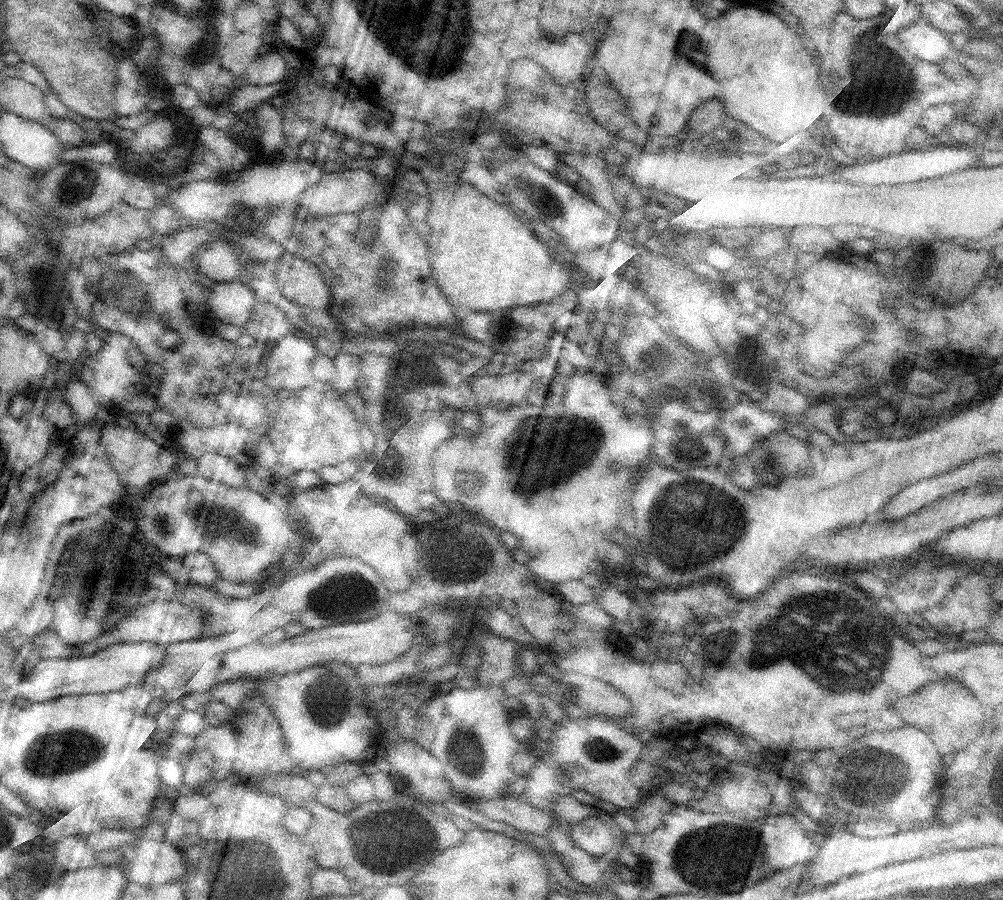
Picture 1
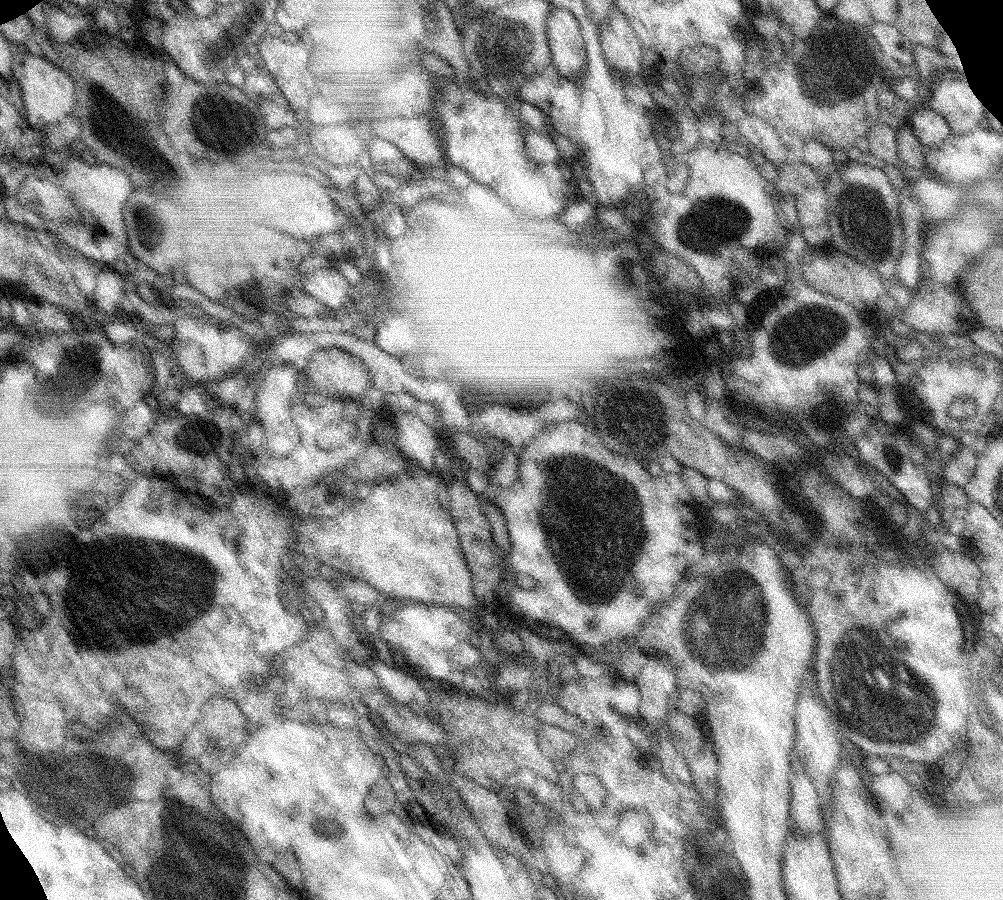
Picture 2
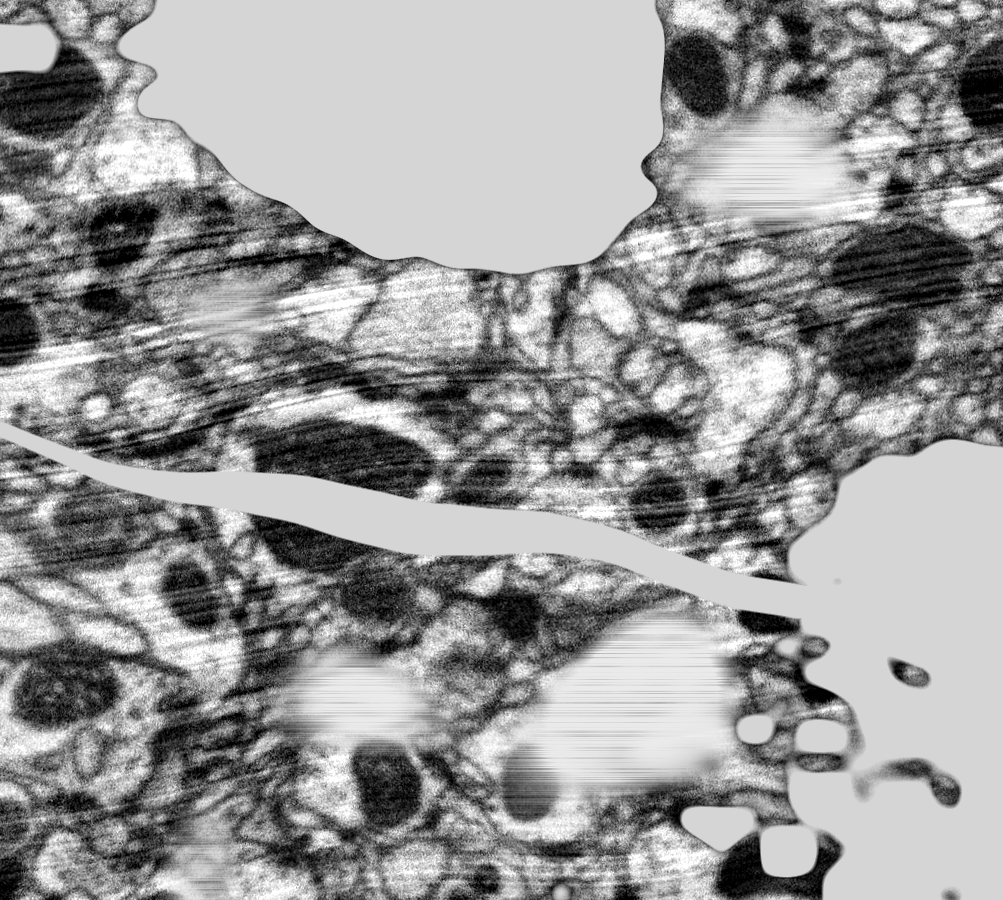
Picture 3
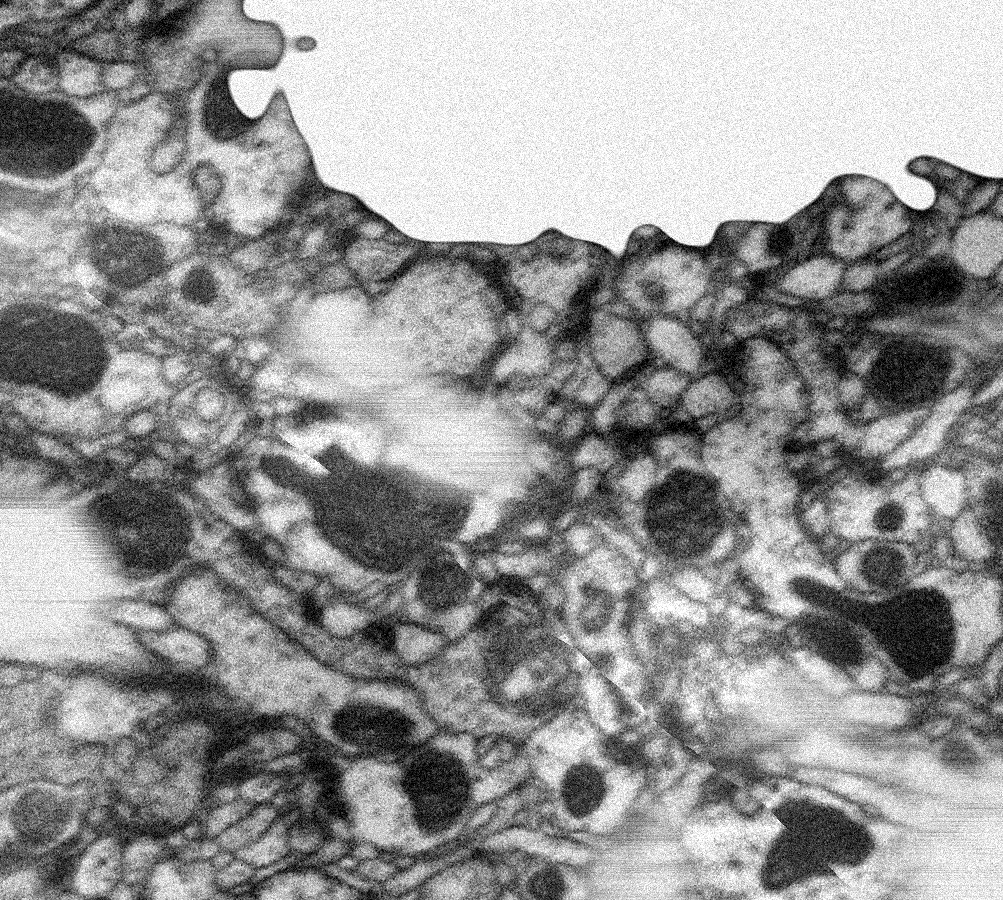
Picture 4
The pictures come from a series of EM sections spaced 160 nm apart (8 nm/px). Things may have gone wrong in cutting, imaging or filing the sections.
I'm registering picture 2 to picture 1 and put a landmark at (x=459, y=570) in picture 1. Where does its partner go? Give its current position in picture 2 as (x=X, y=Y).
(x=655, y=398)

